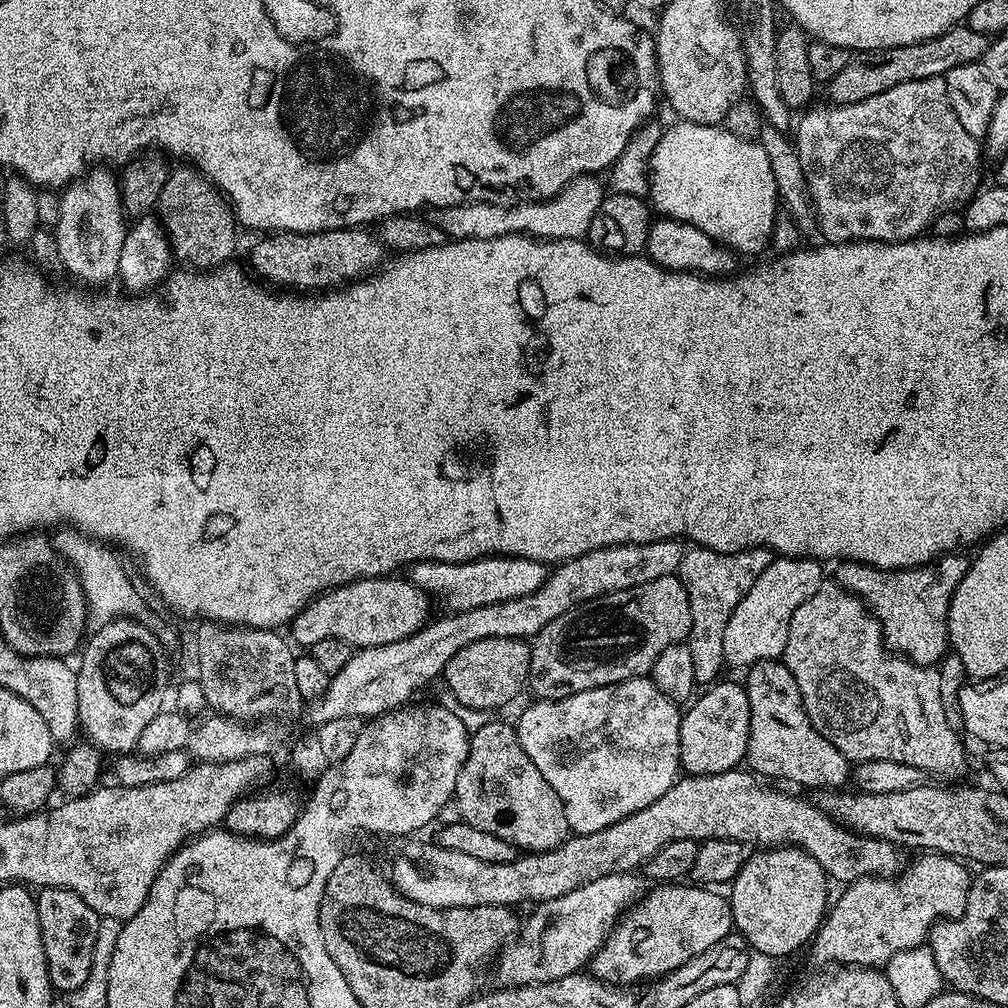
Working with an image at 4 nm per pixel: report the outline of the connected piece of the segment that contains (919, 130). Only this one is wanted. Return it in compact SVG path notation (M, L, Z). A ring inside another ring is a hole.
M935 76L934 78L922 78L921 80L915 80L914 82L902 82L902 86L894 86L891 90L885 90L883 94L874 94L874 98L866 98L862 102L854 102L853 104L833 104L829 103L828 108L816 108L817 106L812 106L803 113L804 116L799 117L798 123L795 125L794 133L794 143L797 150L798 158L801 159L802 164L802 174L805 175L806 186L808 187L809 198L812 201L812 207L815 209L815 223L818 228L824 231L823 239L828 242L833 242L835 244L845 244L847 240L881 240L887 244L893 244L896 240L910 240L919 237L921 233L932 224L932 219L935 218L939 212L944 212L947 208L952 208L957 204L957 206L963 206L976 195L978 189L981 187L982 181L980 181L980 148L982 152L982 144L977 137L966 134L966 130L962 130L962 122L958 122L958 114L954 114L954 110L950 106L950 98L946 94L946 82L943 76Z

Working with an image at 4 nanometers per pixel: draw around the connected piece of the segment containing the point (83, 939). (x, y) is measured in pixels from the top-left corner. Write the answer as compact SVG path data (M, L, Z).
M42 888L35 893L38 922L42 930L44 953L48 963L48 977L57 993L67 994L78 990L86 978L90 978L90 966L94 962L94 940L98 938L99 914L78 894L69 888Z

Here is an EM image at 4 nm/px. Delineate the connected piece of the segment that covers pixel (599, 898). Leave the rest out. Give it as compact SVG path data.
M612 872L594 882L586 882L578 890L570 890L570 894L562 894L562 898L537 903L528 921L525 924L523 921L518 935L504 945L495 961L499 983L504 986L541 984L577 975L583 969L580 967L583 964L585 967L604 944L626 909L645 895L643 883L639 875Z

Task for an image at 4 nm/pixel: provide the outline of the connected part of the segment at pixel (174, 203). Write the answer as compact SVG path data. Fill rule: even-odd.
M195 166L176 167L168 173L158 205L158 219L164 225L173 257L192 270L211 270L229 263L236 252L238 233L238 221L232 205Z

